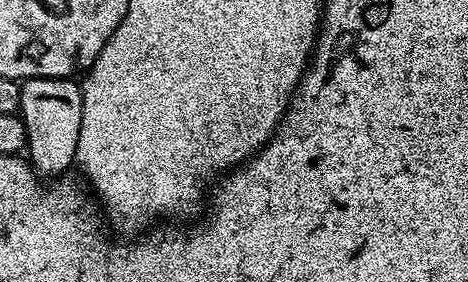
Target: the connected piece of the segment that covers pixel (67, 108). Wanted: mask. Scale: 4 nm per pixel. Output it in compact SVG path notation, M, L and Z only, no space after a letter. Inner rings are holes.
M27 78L21 83L20 117L26 129L28 161L35 174L46 180L54 180L75 165L76 144L82 127L82 87L74 78Z

